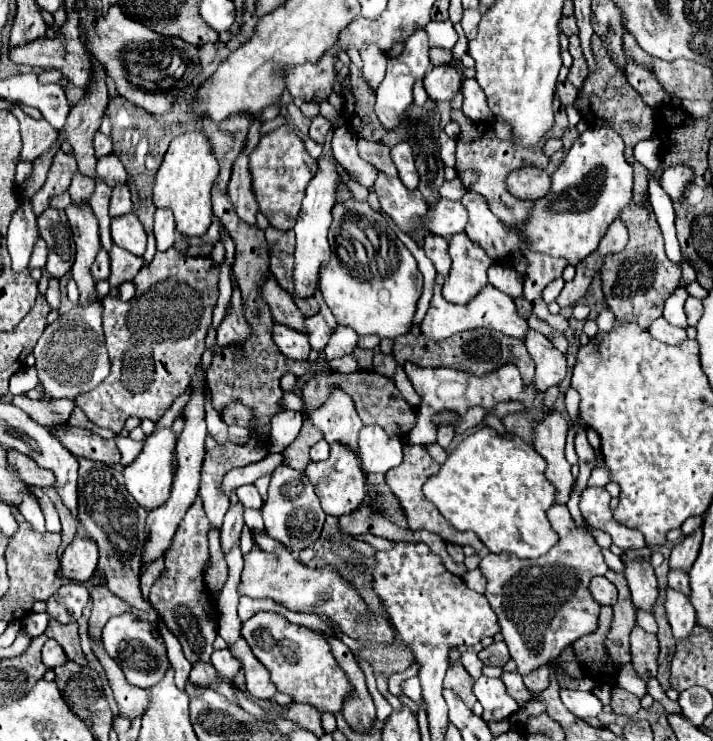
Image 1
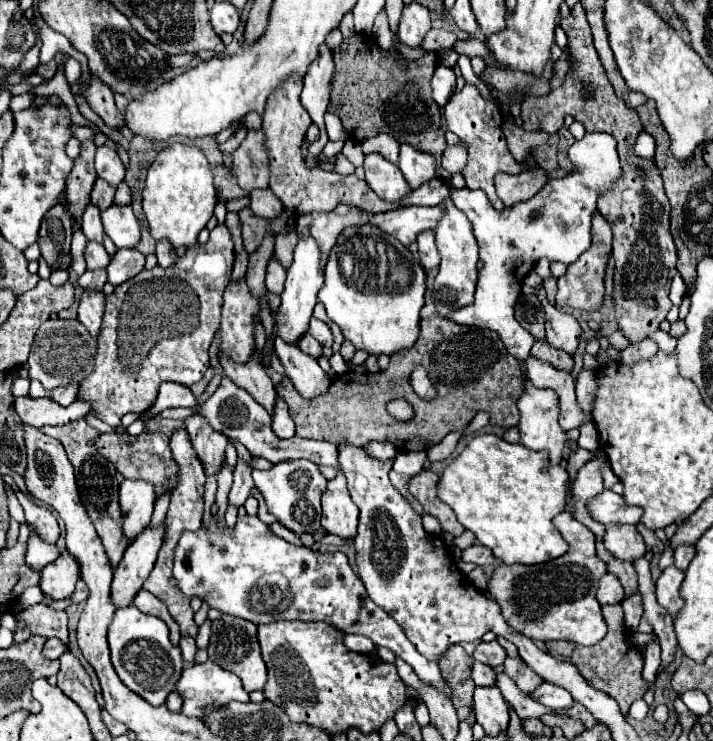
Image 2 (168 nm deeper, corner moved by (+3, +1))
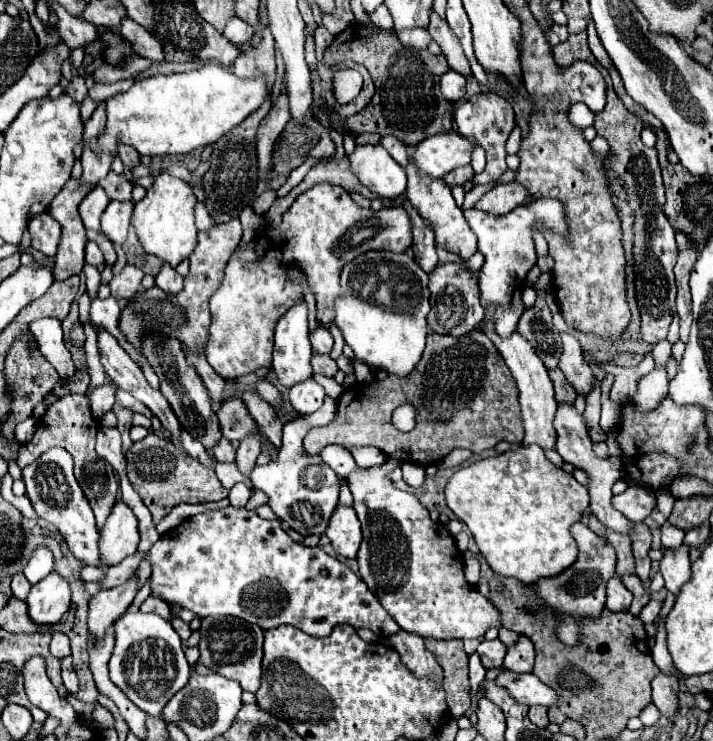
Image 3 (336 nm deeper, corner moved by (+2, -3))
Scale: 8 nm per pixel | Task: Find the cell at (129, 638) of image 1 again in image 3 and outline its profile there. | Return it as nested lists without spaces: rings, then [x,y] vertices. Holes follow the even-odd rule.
[[[125,613],[115,629],[115,649],[109,659],[111,681],[147,715],[161,715],[167,701],[189,681],[191,665],[185,659],[181,639],[169,621],[153,613]]]

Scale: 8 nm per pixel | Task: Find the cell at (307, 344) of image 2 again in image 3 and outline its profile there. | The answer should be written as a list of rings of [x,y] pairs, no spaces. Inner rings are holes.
[[[315,353],[311,357],[311,367],[313,373],[323,373],[327,377],[333,377],[337,373],[337,363],[329,355],[321,355],[321,353]]]

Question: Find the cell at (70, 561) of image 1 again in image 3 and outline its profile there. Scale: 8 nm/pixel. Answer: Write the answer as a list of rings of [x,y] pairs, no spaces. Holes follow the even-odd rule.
[[[49,573],[45,579],[31,587],[27,597],[27,607],[31,619],[41,625],[59,623],[63,613],[69,609],[71,603],[71,589],[69,581],[59,573]]]

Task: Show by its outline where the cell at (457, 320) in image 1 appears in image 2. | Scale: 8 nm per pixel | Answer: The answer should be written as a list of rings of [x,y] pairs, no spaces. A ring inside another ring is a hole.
[[[586,133],[584,139],[570,147],[568,155],[576,165],[572,175],[548,181],[538,195],[514,207],[506,207],[500,213],[490,205],[484,191],[456,189],[450,195],[452,203],[464,211],[472,223],[484,267],[478,271],[474,305],[450,313],[448,319],[460,325],[476,325],[496,331],[506,349],[518,359],[526,359],[534,345],[532,335],[514,319],[514,307],[518,303],[524,277],[542,257],[568,265],[590,247],[590,221],[596,213],[596,199],[602,191],[610,189],[622,173],[616,153],[616,139],[608,133]]]

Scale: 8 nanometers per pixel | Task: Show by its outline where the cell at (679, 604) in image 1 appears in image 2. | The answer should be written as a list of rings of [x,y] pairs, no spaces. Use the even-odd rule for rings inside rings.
[[[670,565],[662,571],[662,575],[656,581],[658,603],[662,607],[666,607],[670,615],[676,615],[684,605],[684,599],[680,597],[680,585],[682,585],[684,577],[686,577],[684,571],[680,571],[676,565]]]

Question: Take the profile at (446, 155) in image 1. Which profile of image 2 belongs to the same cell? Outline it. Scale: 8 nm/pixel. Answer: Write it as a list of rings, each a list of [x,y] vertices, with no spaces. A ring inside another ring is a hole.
[[[456,145],[456,147],[448,147],[444,151],[440,165],[448,173],[460,173],[466,167],[466,159],[468,159],[468,151],[462,145]]]

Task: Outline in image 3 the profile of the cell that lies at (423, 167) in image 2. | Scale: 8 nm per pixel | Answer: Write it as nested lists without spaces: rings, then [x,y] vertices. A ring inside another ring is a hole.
[[[449,131],[433,135],[415,145],[411,161],[417,165],[421,173],[429,175],[431,179],[441,179],[453,167],[467,165],[471,149],[473,149],[471,141],[457,135],[455,131]]]

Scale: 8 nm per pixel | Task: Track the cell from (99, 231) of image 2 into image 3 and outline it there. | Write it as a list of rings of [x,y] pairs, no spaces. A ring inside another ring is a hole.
[[[87,229],[87,237],[93,239],[93,241],[99,245],[99,249],[101,249],[101,253],[105,255],[105,261],[107,261],[109,265],[113,265],[113,263],[117,261],[117,255],[115,255],[115,249],[113,249],[113,243],[111,243],[103,233],[93,231],[93,229]]]

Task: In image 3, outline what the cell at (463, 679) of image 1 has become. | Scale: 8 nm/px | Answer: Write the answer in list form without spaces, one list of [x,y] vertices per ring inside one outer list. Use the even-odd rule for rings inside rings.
[[[451,639],[443,643],[425,643],[429,651],[437,657],[437,663],[445,671],[443,687],[447,691],[447,705],[451,717],[461,717],[467,713],[469,699],[469,677],[467,677],[467,653],[463,651],[463,641]]]

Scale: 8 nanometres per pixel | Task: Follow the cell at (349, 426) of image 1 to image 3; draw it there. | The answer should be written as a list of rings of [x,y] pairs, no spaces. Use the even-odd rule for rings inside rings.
[[[387,459],[383,465],[363,469],[359,467],[347,475],[349,489],[353,493],[353,509],[363,525],[363,541],[357,553],[361,579],[373,591],[385,611],[399,623],[407,633],[415,633],[423,639],[479,639],[487,629],[501,629],[501,613],[485,599],[463,575],[463,557],[455,547],[455,539],[441,525],[429,519],[429,511],[423,509],[419,499],[411,493],[405,493],[393,485],[387,477],[391,469],[397,469],[401,463],[397,459]]]

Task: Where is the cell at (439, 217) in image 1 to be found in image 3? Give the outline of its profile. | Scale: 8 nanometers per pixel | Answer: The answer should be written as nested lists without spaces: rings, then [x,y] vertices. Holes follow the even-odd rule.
[[[317,183],[305,193],[297,195],[293,205],[283,215],[283,223],[275,229],[263,229],[253,243],[249,243],[245,249],[237,249],[229,265],[225,267],[225,279],[221,287],[211,297],[211,327],[209,327],[209,343],[205,349],[205,355],[209,359],[209,365],[215,369],[217,375],[223,379],[237,379],[247,373],[255,373],[259,367],[271,367],[271,351],[273,351],[273,327],[277,319],[283,315],[289,305],[293,305],[297,299],[303,297],[303,291],[299,285],[289,283],[287,269],[299,267],[309,283],[309,289],[315,293],[317,299],[317,319],[321,323],[333,321],[333,299],[341,293],[339,287],[339,273],[345,261],[351,261],[361,251],[369,249],[385,249],[403,253],[411,247],[413,231],[411,231],[411,217],[403,207],[383,207],[379,211],[363,209],[359,207],[347,191],[343,191],[339,185],[331,183]]]

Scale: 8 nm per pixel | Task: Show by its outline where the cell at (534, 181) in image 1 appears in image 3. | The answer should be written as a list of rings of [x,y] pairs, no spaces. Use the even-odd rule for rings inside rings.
[[[513,181],[495,185],[475,203],[475,207],[481,211],[489,211],[493,215],[505,215],[527,201],[529,201],[529,191],[521,183]]]

